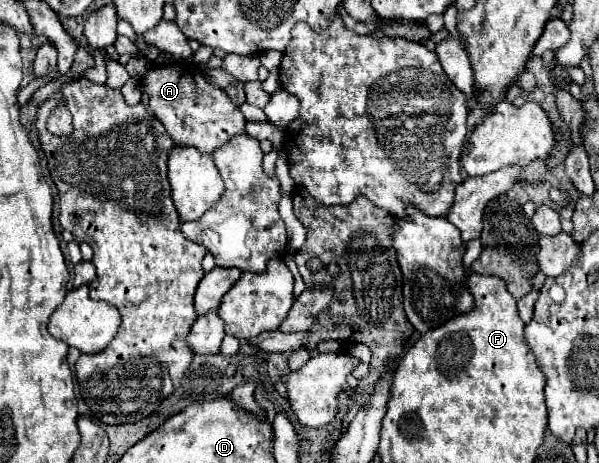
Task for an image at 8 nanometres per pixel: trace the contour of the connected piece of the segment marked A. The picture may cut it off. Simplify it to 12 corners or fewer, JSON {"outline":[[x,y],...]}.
{"outline":[[187,63],[141,89],[177,145],[211,155],[245,133],[227,93]]}

